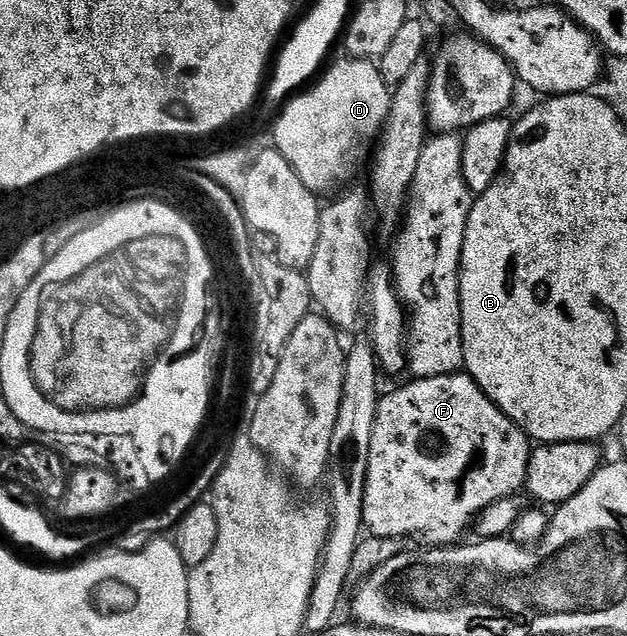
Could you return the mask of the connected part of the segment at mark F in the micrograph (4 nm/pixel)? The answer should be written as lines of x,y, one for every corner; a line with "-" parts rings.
464,371
438,377
418,377
410,382
410,385
405,385
402,389
393,389
390,393
388,390
377,405
375,431
371,431
371,463
367,467
367,487
363,499
365,529
375,537
409,537
421,541
423,539
425,541
422,542
433,547
455,545
464,538
461,536
468,529
470,532
471,526
487,507
508,497
518,496
525,489
531,438
481,390
479,383
475,383
475,379

